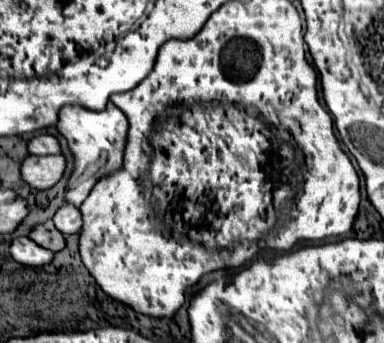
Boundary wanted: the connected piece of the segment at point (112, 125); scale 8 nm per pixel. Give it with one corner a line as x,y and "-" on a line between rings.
109,103
103,111
91,111
81,105
65,105
59,111
59,121
55,127
57,133
65,137
67,147
73,155
73,171
65,187
65,201
79,207
87,199
99,175
105,175
107,171
115,171
121,167
123,147
127,139
127,117
113,103

